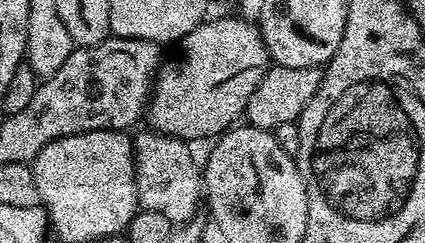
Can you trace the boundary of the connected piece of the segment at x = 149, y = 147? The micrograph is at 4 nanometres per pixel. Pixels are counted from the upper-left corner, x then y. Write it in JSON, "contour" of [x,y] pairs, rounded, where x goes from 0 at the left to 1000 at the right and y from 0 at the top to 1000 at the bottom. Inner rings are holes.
{"contour":[[[341,527],[332,556],[313,568],[318,679],[322,687],[322,827],[339,860],[374,872],[412,922],[433,922],[456,893],[464,844],[478,831],[478,700],[445,621],[447,588],[400,551],[376,551],[358,527]]]}

